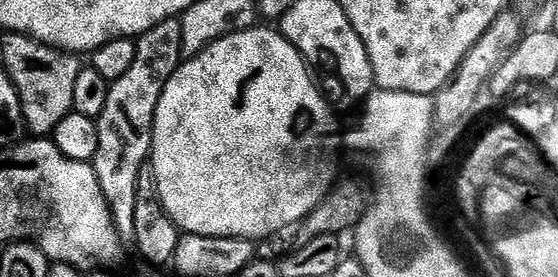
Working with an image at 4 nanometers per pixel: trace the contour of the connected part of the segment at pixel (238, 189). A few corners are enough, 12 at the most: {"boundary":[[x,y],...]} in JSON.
{"boundary":[[253,28],[181,61],[150,165],[184,234],[291,231],[342,138]]}

